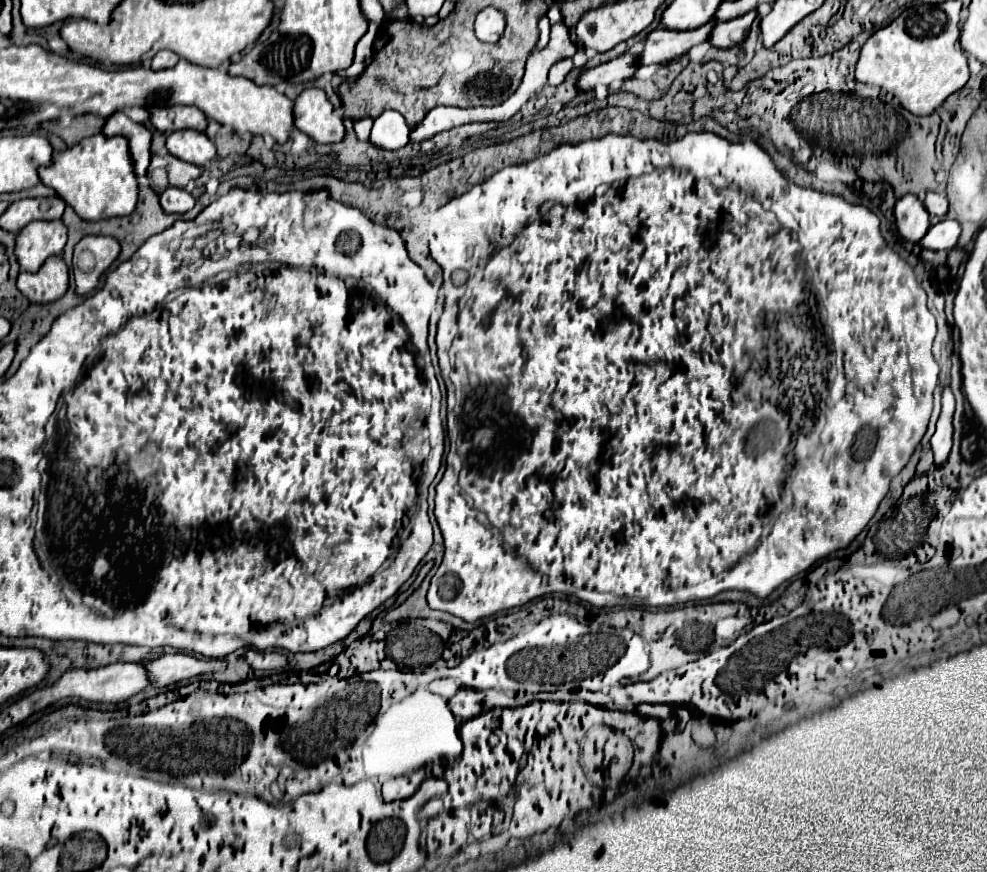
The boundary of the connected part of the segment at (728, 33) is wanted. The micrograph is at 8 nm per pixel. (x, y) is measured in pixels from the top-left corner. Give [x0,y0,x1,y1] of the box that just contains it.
[710,9,758,49]

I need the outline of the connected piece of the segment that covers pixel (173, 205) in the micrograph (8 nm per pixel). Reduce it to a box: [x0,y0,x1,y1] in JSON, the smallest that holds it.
[160,189,194,213]

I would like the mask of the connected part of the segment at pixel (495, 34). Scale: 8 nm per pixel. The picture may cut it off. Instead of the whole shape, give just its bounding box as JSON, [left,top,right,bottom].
[476,6,504,43]

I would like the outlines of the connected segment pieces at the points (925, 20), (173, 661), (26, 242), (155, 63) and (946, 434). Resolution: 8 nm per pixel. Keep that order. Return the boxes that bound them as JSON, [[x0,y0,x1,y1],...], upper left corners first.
[[856,1,970,115],[142,653,226,689],[16,221,66,273],[152,51,178,69],[932,417,952,465]]

